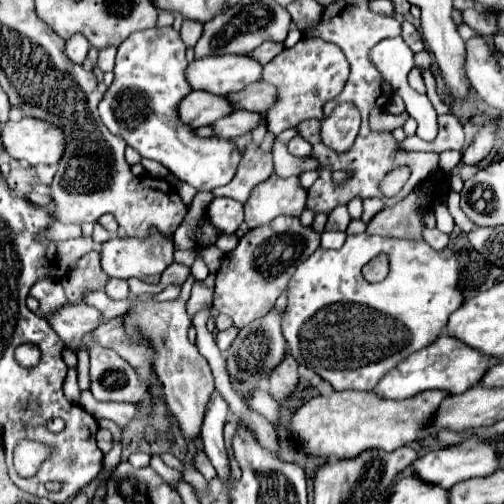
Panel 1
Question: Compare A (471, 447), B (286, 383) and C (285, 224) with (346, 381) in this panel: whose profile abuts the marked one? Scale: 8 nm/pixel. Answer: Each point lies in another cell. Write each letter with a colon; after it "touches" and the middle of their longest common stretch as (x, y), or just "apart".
A: apart
B: touches (294, 358)
C: touches (297, 264)

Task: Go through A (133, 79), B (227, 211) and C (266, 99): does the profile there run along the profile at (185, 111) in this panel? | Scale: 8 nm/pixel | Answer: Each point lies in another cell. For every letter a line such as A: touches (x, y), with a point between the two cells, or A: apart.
A: touches (178, 115)
B: apart
C: touches (229, 102)

